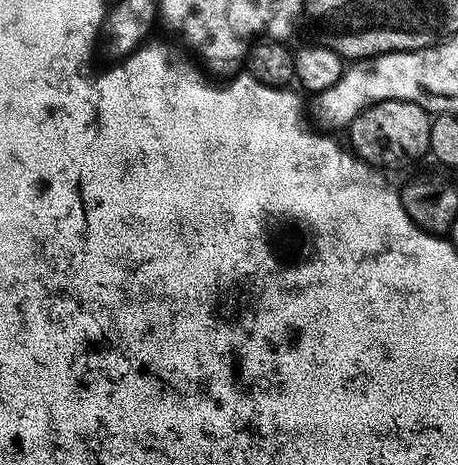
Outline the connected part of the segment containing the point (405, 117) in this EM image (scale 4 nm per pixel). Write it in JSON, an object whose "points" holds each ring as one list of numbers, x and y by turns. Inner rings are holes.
{"points":[[387,100,369,106,348,129,348,145,362,162,374,168,381,166,409,166,430,153,429,141,433,118,429,111,403,100]]}

